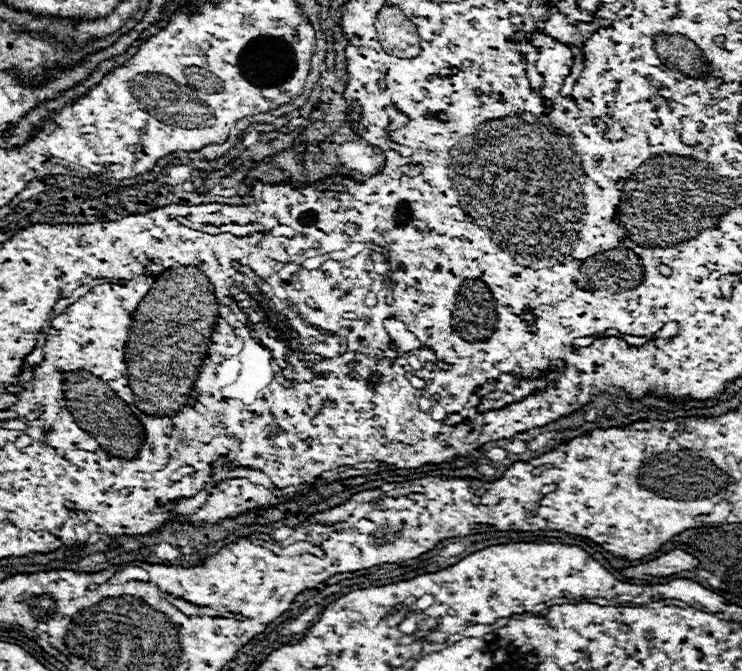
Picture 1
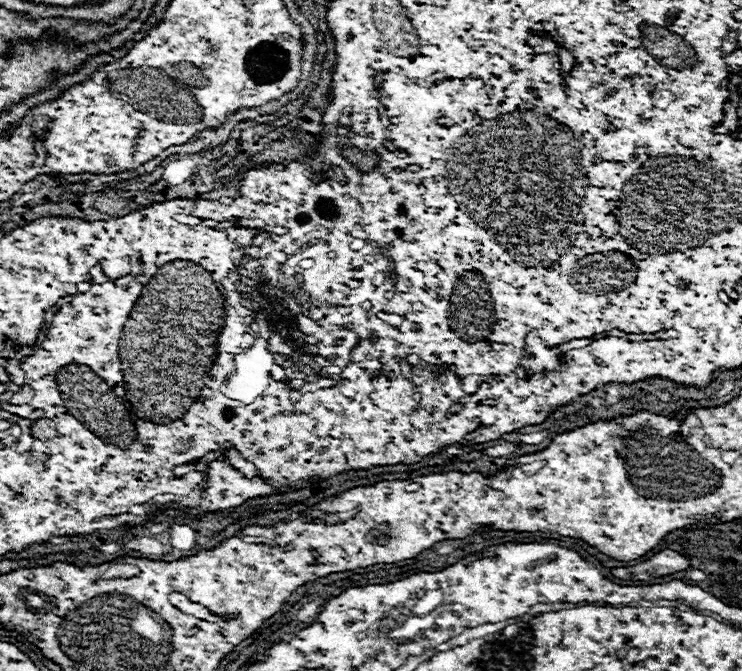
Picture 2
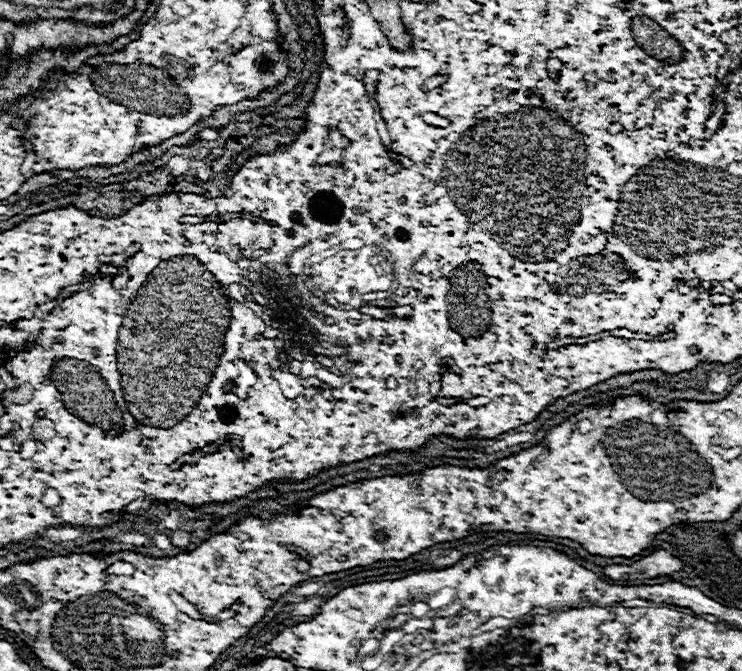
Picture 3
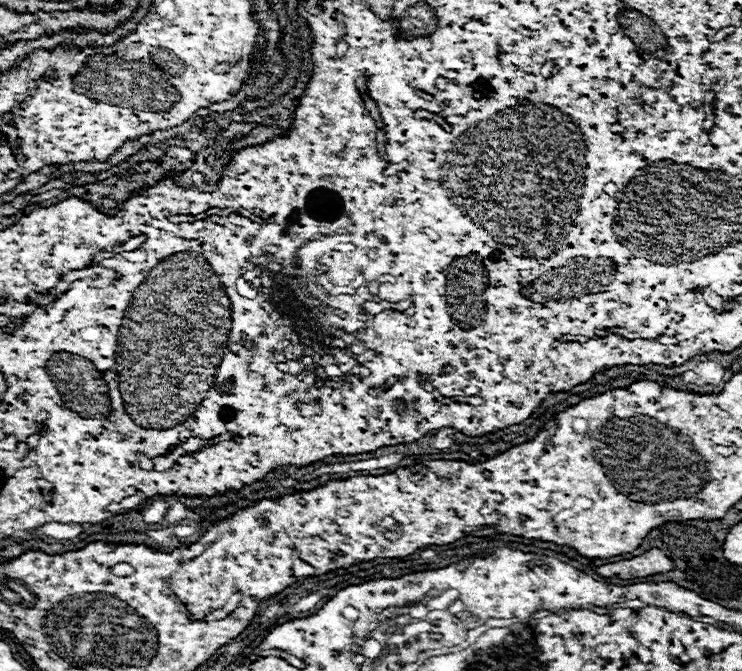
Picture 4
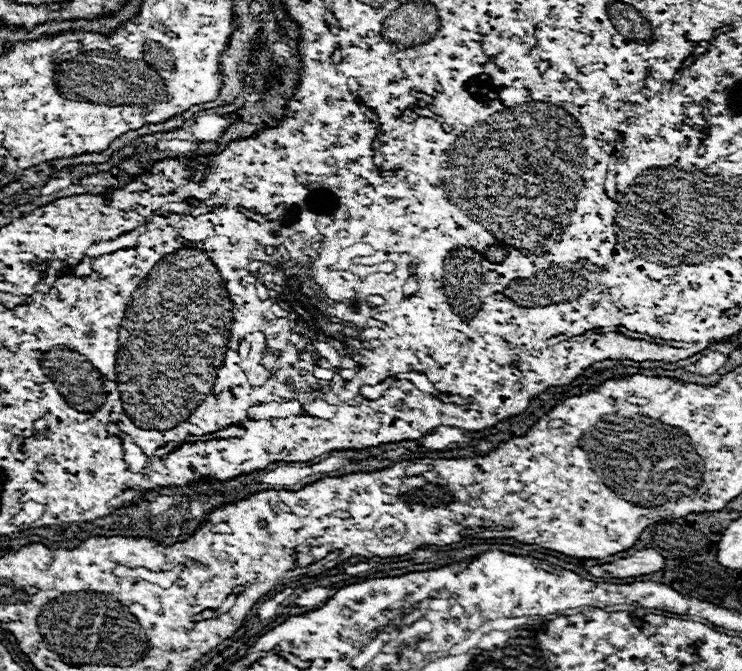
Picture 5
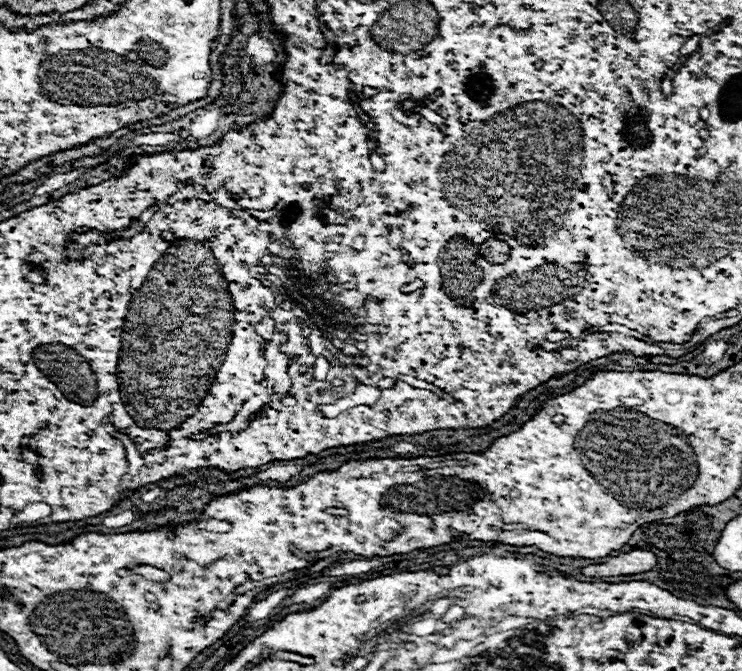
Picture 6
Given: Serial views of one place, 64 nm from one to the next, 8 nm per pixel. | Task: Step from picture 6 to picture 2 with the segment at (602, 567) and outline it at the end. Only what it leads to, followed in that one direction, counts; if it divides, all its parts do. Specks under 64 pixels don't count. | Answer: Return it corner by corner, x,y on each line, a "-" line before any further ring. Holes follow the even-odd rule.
662,550
636,566
610,568
610,572
612,572
612,576
616,576
620,580
654,580
654,578
660,578
666,574
688,570
688,568
690,568
690,562
684,556
680,556
678,552
672,552
672,550

